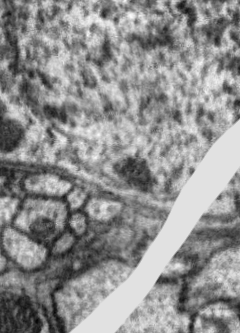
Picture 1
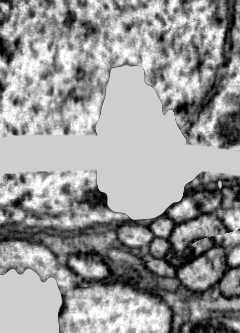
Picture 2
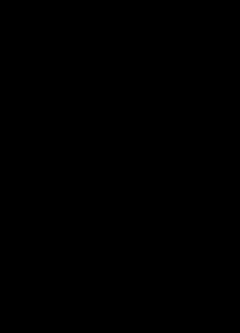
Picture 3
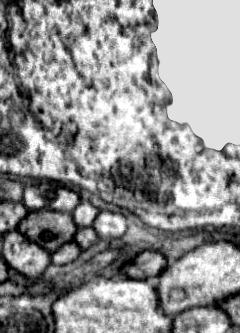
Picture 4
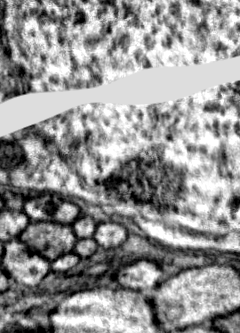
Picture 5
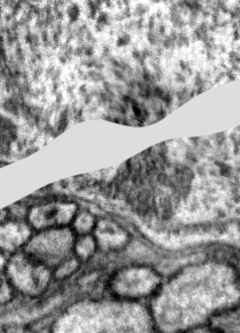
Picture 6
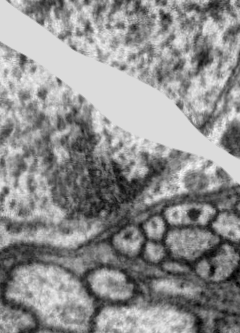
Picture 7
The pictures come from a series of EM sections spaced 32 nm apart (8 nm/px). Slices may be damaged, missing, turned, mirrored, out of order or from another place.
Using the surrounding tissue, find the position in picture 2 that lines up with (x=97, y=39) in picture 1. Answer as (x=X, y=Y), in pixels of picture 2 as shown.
(x=137, y=33)

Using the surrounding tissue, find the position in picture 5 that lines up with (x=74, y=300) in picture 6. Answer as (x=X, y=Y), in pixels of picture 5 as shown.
(x=69, y=292)

